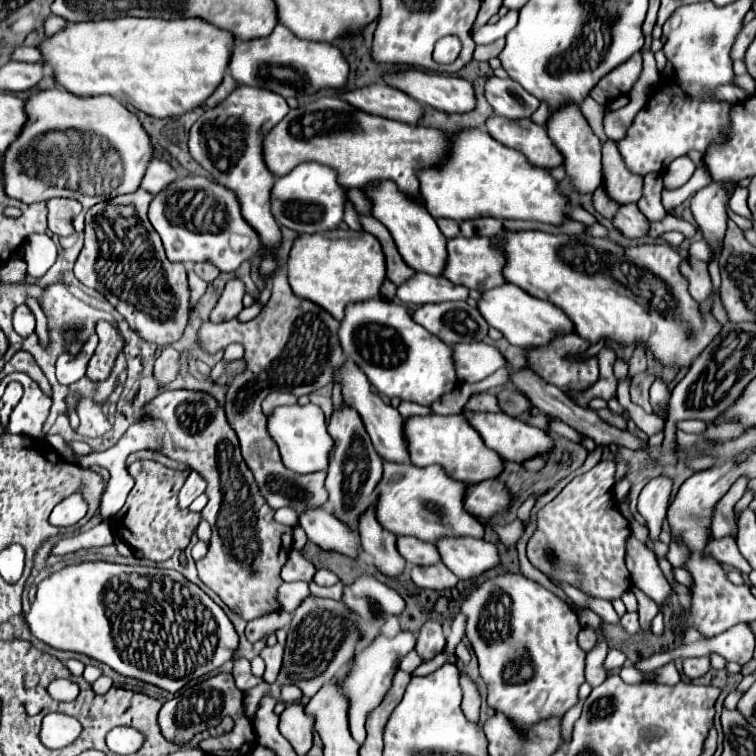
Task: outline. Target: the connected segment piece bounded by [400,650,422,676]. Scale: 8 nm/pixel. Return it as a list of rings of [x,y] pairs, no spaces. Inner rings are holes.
[[[412,650],[412,652],[410,652],[410,654],[408,654],[408,656],[406,656],[406,658],[400,662],[400,670],[404,670],[406,674],[410,674],[410,676],[412,676],[412,672],[414,672],[414,670],[416,670],[420,664],[422,664],[420,656],[418,656],[418,654]]]

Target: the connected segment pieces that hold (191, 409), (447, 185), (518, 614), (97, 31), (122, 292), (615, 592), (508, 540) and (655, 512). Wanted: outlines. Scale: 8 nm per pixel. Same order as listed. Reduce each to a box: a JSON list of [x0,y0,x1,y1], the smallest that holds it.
[[76,388,292,622],[420,128,570,226],[460,574,586,738],[40,18,236,118],[74,190,190,346],[528,458,630,600],[498,520,528,548],[638,476,672,540]]

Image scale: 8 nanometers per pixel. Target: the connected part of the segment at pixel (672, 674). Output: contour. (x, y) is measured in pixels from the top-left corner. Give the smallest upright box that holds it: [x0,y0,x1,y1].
[656,662,680,684]

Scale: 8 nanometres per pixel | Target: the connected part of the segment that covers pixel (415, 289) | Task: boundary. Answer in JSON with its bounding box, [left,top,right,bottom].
[398,272,468,304]

